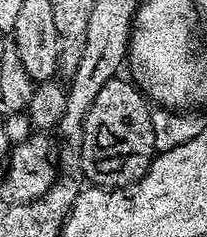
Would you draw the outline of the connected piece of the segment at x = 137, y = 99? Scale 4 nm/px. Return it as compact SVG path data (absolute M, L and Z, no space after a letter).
M125 78L108 81L108 85L100 89L84 121L80 171L87 180L90 178L89 182L95 187L130 186L146 175L156 154L151 104L147 96L129 78Z

